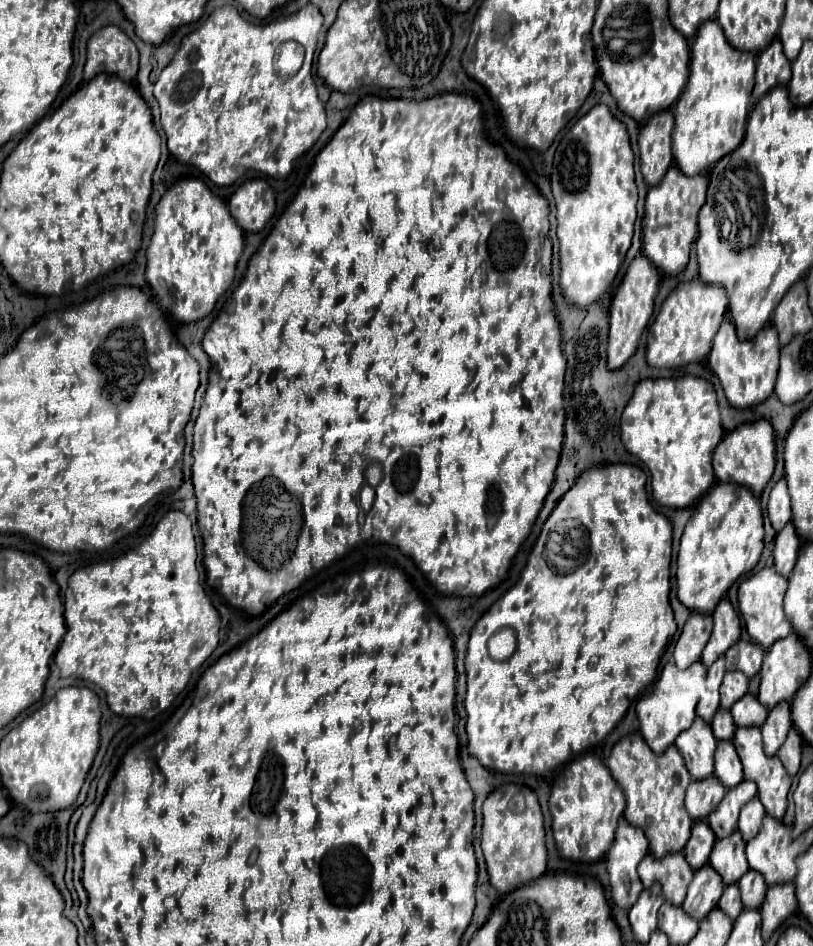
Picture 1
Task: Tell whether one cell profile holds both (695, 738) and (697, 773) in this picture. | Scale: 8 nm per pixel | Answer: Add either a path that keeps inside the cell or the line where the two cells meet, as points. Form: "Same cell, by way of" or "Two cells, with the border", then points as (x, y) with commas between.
Same cell, by way of (696, 772)

